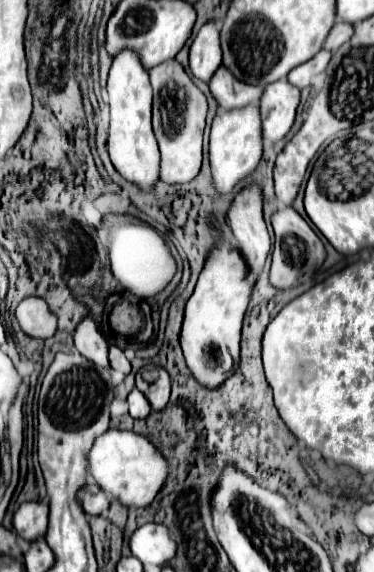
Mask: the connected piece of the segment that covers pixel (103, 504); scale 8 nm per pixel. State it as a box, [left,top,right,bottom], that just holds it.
[77,484,109,514]

